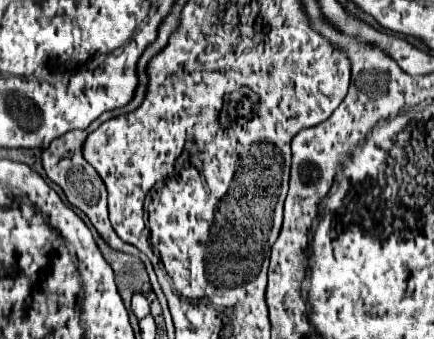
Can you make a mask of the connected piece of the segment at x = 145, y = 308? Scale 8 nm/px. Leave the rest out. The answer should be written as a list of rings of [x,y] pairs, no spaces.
[[[133,293],[133,299],[131,299],[131,311],[135,313],[137,319],[143,319],[147,313],[149,313],[149,303],[145,299],[143,293]]]

